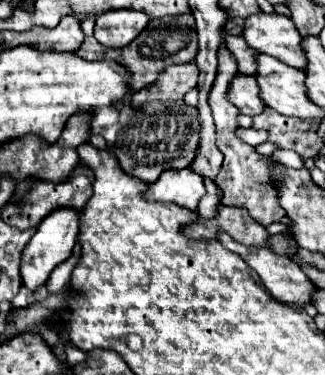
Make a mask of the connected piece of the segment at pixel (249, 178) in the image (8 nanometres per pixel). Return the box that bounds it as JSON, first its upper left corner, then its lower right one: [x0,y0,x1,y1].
[209,44,285,226]

